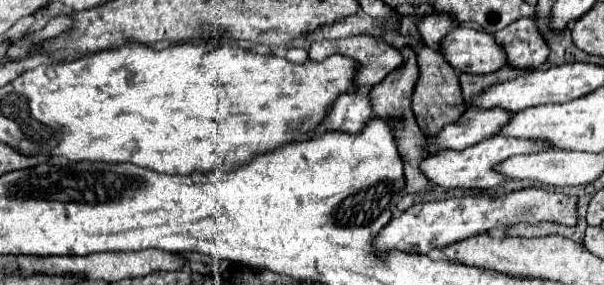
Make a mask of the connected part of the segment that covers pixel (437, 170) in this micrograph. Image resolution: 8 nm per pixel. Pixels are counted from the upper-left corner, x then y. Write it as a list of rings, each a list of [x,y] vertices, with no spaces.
[[[492,137],[486,141],[480,141],[478,145],[458,151],[458,153],[436,153],[430,155],[420,163],[420,171],[426,175],[430,185],[444,187],[444,189],[488,189],[494,185],[500,185],[504,177],[498,177],[498,173],[492,171],[492,167],[498,161],[504,161],[506,157],[512,155],[522,155],[522,153],[538,153],[546,149],[544,145],[534,145],[532,141],[514,141],[514,137]]]

